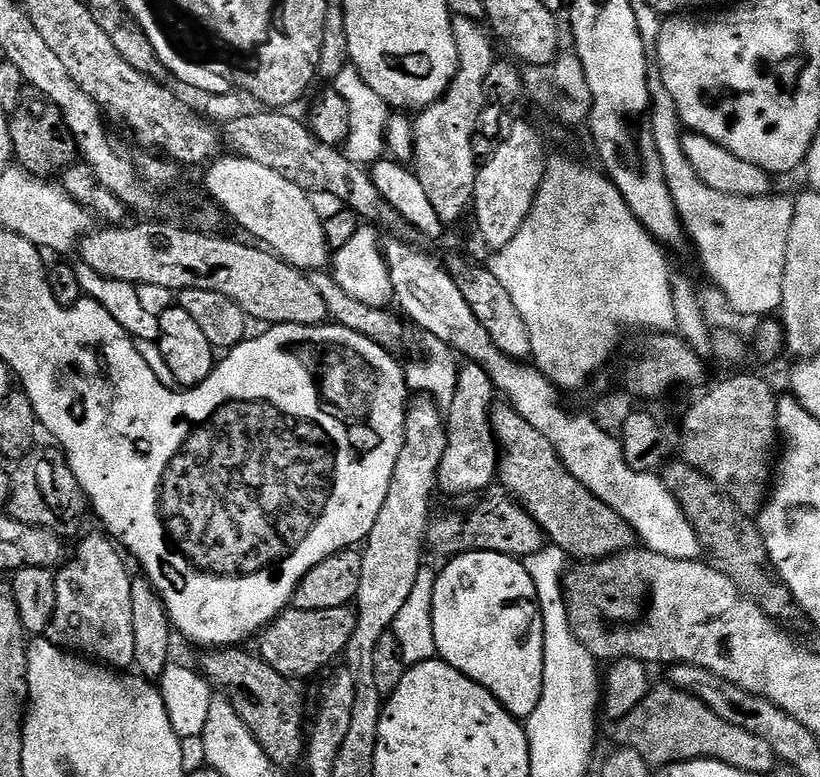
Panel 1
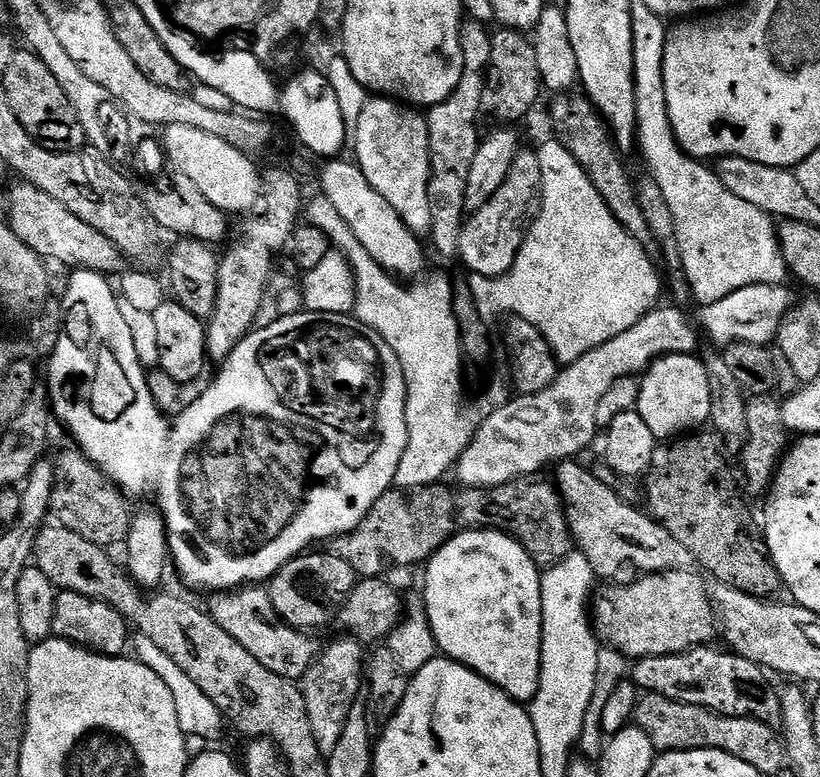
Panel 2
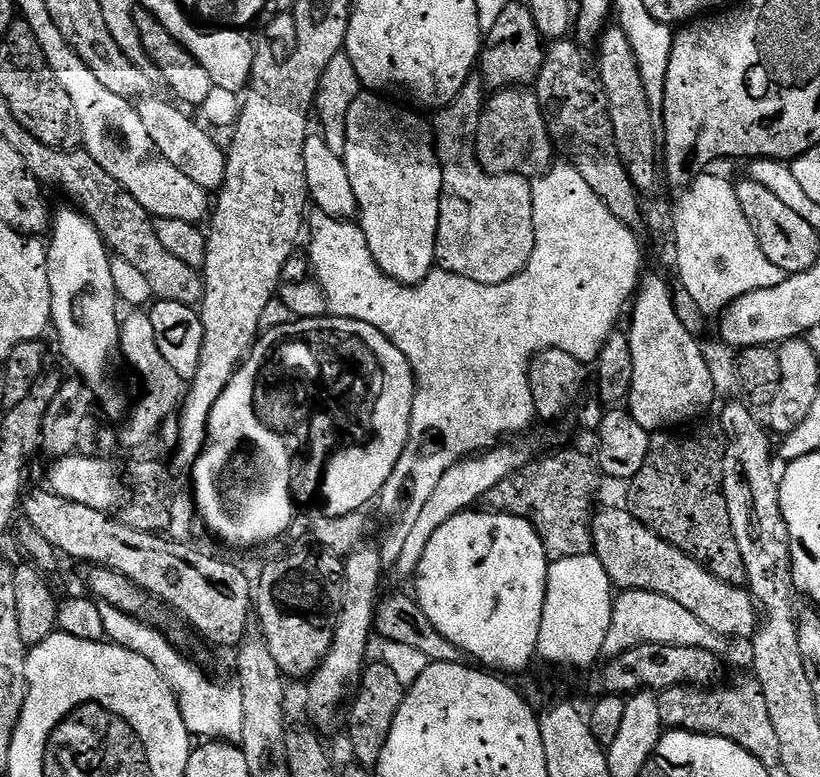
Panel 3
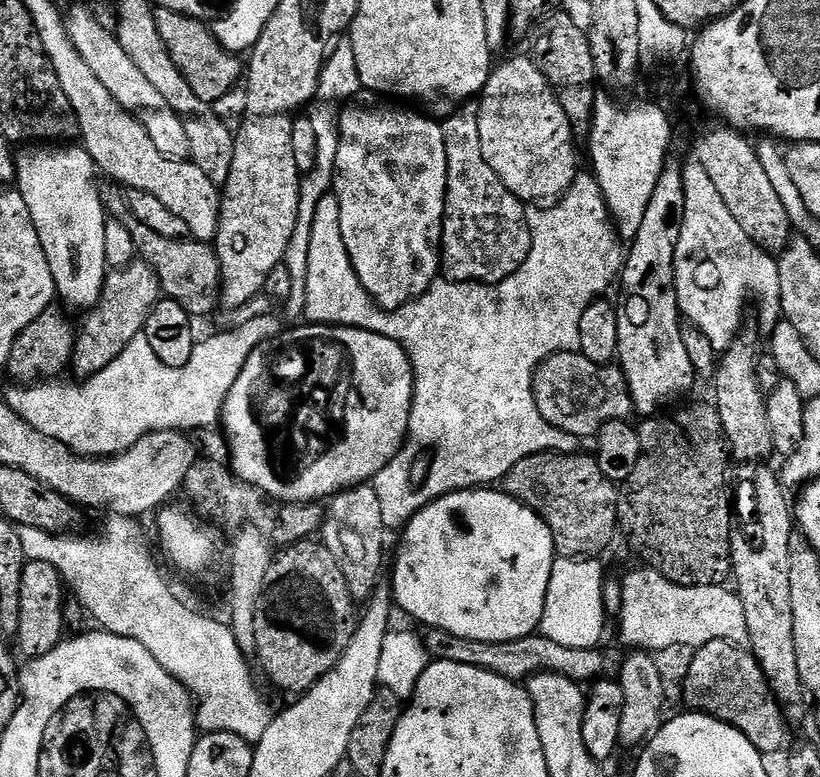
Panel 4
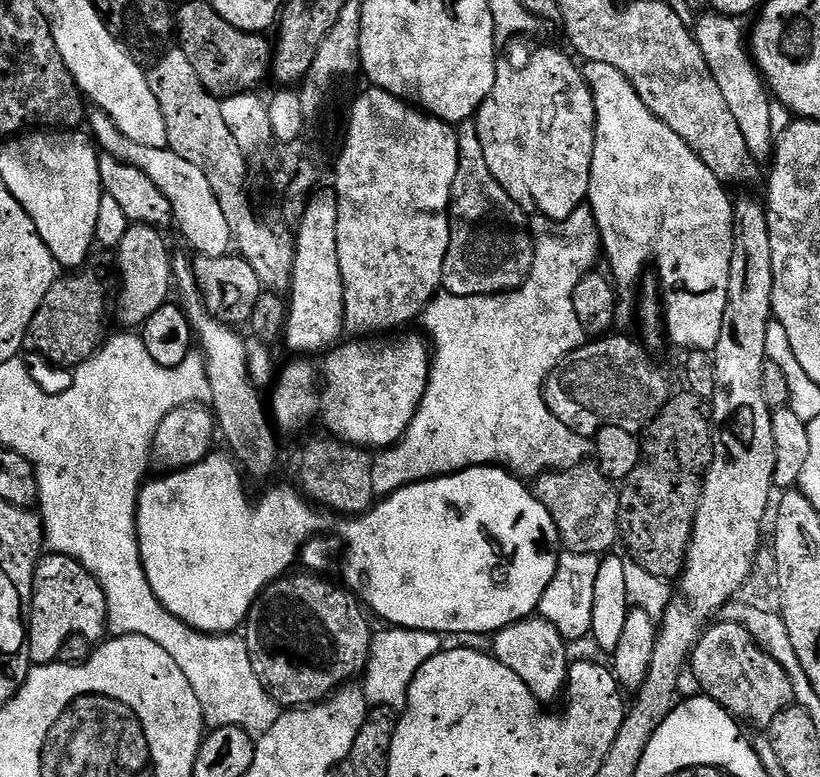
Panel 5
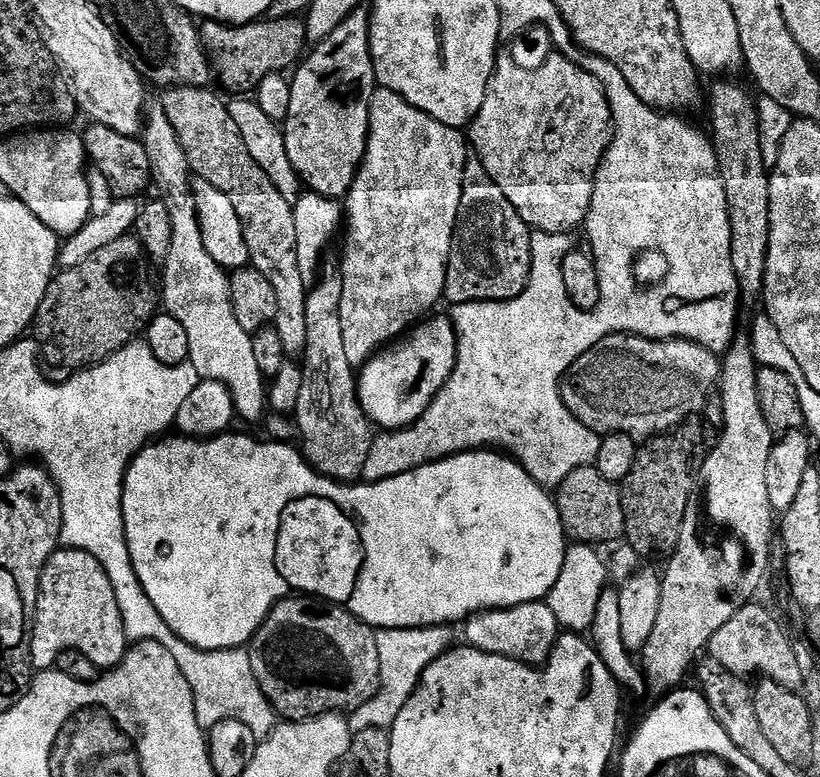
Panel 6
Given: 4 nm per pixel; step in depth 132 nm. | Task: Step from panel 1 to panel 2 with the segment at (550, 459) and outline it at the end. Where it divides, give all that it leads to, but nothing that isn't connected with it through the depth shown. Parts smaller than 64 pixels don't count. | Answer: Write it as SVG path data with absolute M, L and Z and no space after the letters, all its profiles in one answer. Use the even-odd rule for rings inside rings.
M575 459L561 460L555 465L554 483L572 531L572 543L590 562L601 581L631 584L633 580L654 572L673 572L693 567L690 550L656 523L647 511L631 508L610 485Z

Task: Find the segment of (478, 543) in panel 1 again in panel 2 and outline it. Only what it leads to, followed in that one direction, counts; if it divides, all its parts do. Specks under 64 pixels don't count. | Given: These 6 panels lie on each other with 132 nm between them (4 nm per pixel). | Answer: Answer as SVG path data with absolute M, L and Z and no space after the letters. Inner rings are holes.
M539 475L522 476L519 480L511 480L502 486L493 488L457 487L457 492L447 488L447 483L437 482L426 488L402 489L393 487L366 514L366 518L353 532L334 536L330 541L330 551L333 556L342 558L346 566L350 566L361 577L376 578L381 575L380 568L388 563L397 564L400 568L408 568L411 564L423 565L432 559L432 555L450 538L463 532L476 532L479 528L489 528L495 532L504 532L512 536L530 554L530 558L541 569L547 570L552 565L562 562L574 551L572 531L564 513L564 503L556 491L551 479L540 480Z

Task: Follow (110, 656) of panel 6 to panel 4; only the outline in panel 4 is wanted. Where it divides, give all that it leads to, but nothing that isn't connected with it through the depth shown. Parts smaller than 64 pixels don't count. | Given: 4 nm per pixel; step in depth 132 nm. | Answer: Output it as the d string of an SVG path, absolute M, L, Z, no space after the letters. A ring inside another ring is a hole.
M28 560L22 570L20 583L20 610L14 617L16 640L20 643L19 655L28 660L50 654L62 642L64 631L64 605L66 603L66 585L60 579L58 570L50 562Z

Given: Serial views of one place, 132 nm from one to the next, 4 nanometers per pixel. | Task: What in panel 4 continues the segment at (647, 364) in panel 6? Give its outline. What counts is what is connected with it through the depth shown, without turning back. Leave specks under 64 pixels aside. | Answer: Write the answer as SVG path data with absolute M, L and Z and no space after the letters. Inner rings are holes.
M578 352L554 353L536 367L532 375L534 402L550 426L558 426L566 434L577 438L595 437L612 420L631 421L634 416L630 386L618 366L590 362Z

